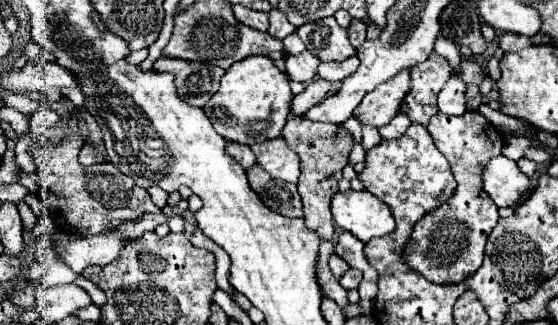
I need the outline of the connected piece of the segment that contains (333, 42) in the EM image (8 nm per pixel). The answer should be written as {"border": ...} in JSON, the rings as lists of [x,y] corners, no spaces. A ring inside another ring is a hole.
{"border":[[[335,18],[307,22],[301,28],[297,28],[297,36],[305,42],[307,50],[313,52],[323,62],[331,60],[341,62],[355,54],[347,30],[341,28]]]}

